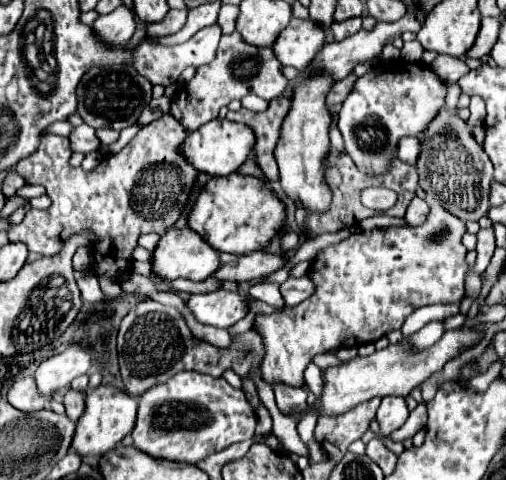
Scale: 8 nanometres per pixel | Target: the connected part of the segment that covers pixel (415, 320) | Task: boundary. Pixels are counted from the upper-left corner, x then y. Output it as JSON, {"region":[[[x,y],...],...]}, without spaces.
{"region":[[[447,303],[447,305],[425,305],[425,307],[419,307],[415,309],[403,323],[401,327],[401,333],[403,337],[411,337],[413,333],[417,333],[425,323],[433,321],[433,319],[445,319],[445,317],[451,317],[451,315],[457,315],[459,313],[459,303]]]}

